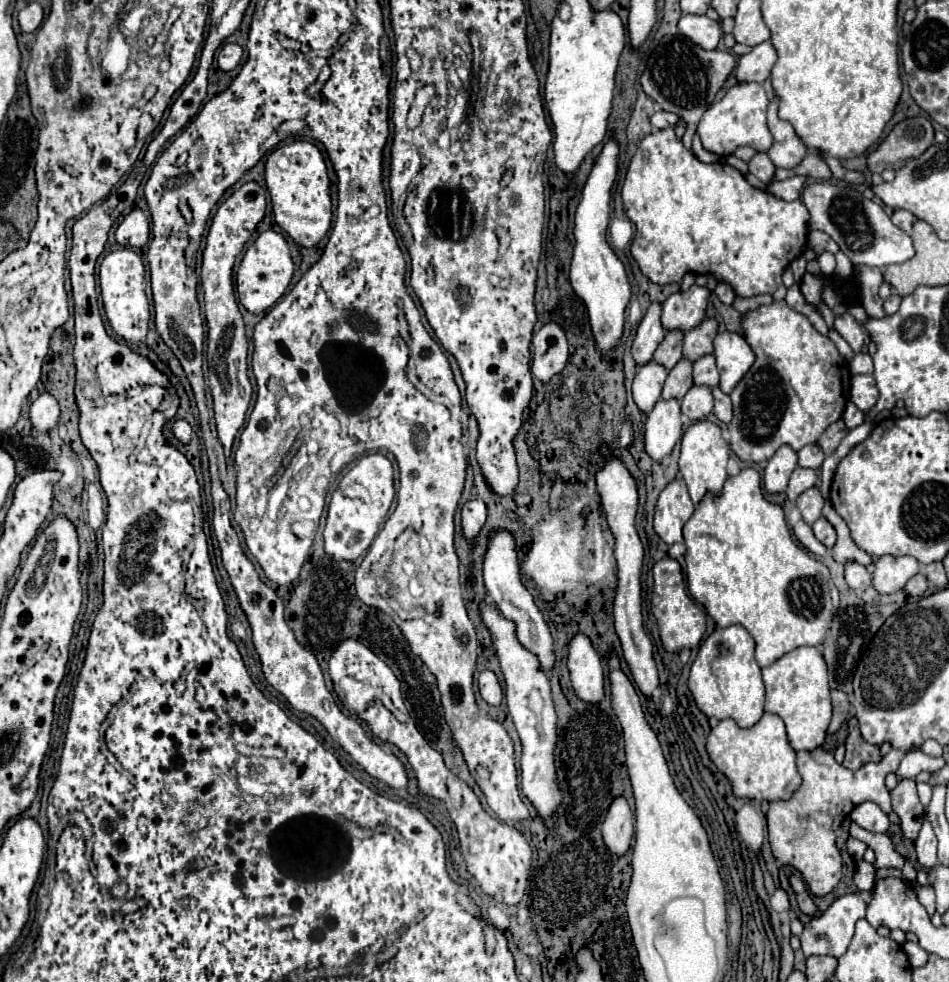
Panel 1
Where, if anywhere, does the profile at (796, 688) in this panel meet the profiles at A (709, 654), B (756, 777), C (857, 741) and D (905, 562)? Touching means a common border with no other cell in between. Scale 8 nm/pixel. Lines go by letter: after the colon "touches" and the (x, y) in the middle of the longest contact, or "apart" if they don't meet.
A: touches (764, 689)
B: touches (784, 728)
C: apart
D: apart

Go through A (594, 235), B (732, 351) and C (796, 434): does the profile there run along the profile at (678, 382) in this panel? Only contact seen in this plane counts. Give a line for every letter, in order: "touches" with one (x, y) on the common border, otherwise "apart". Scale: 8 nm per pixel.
A: apart
B: apart
C: apart

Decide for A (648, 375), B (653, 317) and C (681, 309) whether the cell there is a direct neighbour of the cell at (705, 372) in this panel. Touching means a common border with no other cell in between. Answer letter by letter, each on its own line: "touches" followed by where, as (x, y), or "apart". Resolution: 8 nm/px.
A: apart
B: apart
C: apart

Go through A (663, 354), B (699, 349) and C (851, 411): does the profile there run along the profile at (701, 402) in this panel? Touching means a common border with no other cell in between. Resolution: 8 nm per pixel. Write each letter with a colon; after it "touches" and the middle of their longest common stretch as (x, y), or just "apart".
A: apart
B: apart
C: apart

